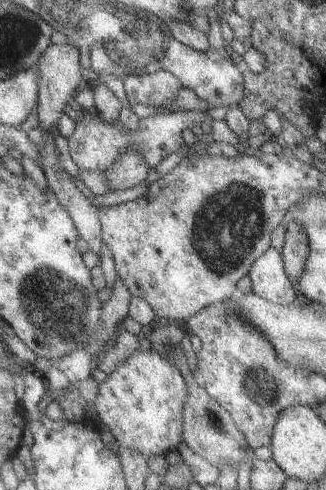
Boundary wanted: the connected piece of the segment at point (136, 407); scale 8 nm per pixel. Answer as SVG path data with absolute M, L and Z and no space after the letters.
M154 347L146 351L140 348L133 354L120 352L120 364L98 385L94 401L99 421L103 422L115 437L120 448L150 456L166 452L179 452L183 439L184 416L189 386L186 376L175 362L159 354Z

